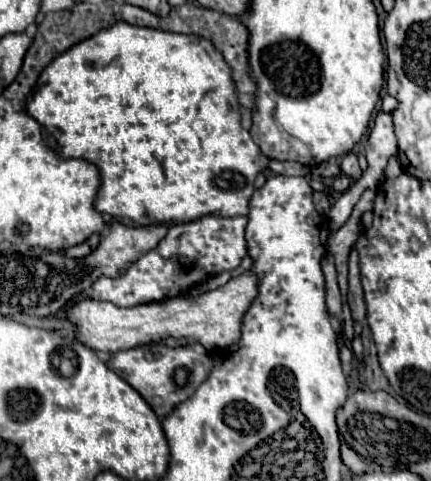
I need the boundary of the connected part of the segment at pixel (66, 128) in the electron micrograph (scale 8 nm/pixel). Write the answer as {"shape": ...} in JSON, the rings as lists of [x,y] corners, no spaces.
{"shape":[[[115,23],[113,27],[101,29],[99,33],[75,43],[73,47],[63,51],[59,57],[55,57],[45,67],[45,71],[41,73],[41,79],[37,83],[39,83],[37,89],[33,91],[31,99],[27,101],[27,113],[55,137],[59,157],[63,157],[63,159],[81,157],[99,169],[101,185],[99,185],[97,199],[95,199],[95,209],[99,213],[109,213],[113,217],[125,217],[137,225],[185,223],[185,221],[195,221],[203,215],[221,215],[221,217],[247,215],[249,199],[253,195],[255,175],[267,167],[267,157],[261,153],[257,143],[251,139],[249,131],[245,131],[241,127],[237,93],[235,93],[233,79],[231,79],[231,69],[223,61],[223,55],[213,47],[211,41],[201,39],[197,35],[179,35],[179,33],[159,31],[159,29],[135,27],[129,23]]]}

